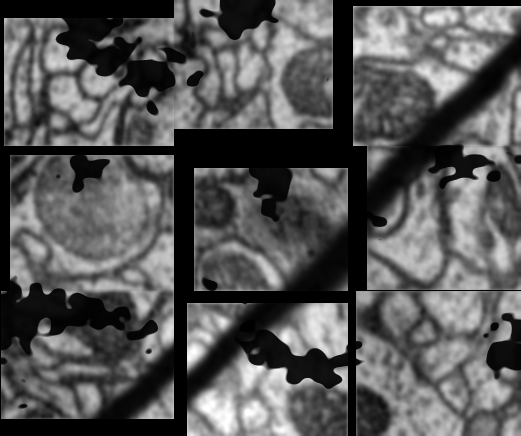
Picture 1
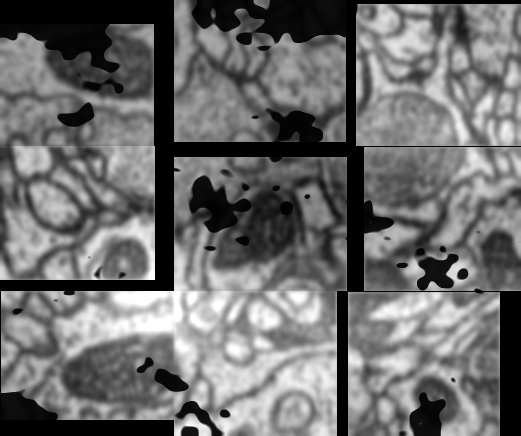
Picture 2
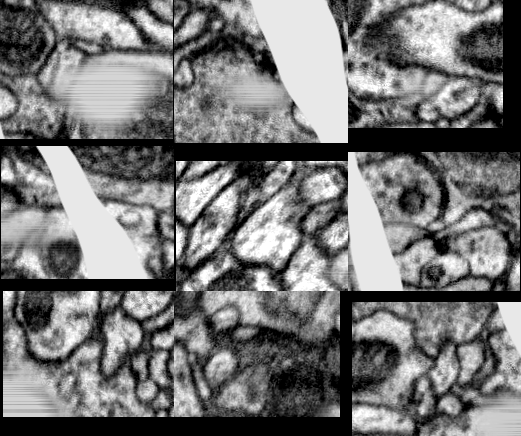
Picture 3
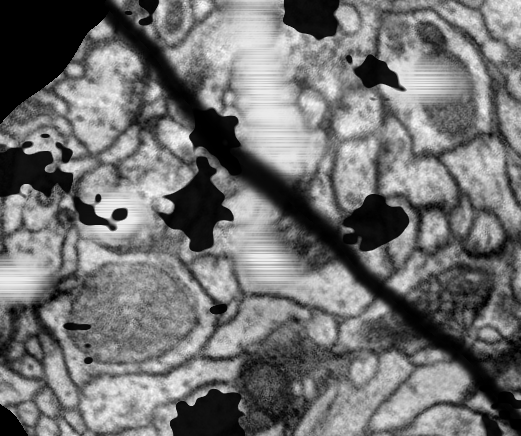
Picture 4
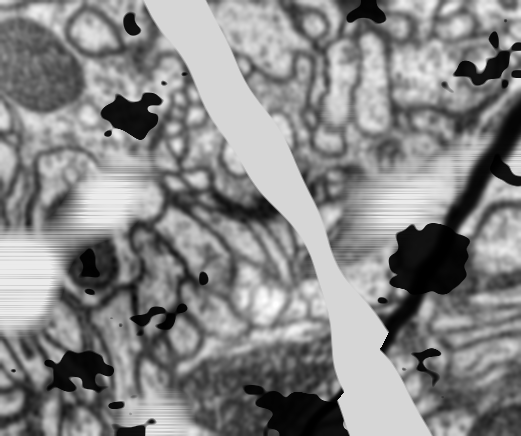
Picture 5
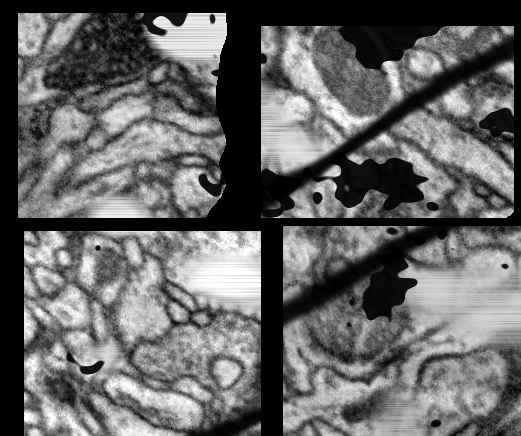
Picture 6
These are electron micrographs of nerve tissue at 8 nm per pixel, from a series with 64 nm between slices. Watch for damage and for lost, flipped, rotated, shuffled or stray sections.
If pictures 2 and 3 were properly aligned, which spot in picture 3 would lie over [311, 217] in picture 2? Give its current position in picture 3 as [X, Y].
[67, 58]

